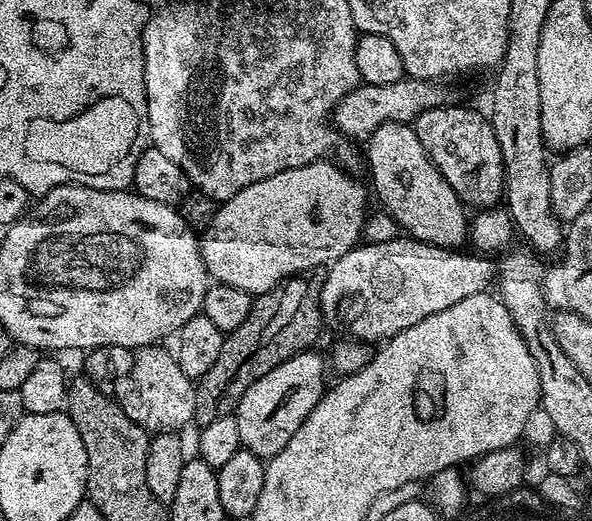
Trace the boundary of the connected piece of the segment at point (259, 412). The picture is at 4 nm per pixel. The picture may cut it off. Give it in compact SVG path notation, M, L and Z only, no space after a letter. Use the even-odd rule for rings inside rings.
M313 349L304 350L284 360L284 364L272 368L268 376L260 376L260 380L256 380L256 384L252 384L252 388L245 390L239 398L236 417L240 424L240 440L243 447L251 450L257 458L269 460L276 456L276 452L296 436L296 428L308 420L308 414L326 393L328 366L323 355L321 358L314 353Z

